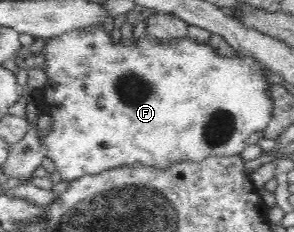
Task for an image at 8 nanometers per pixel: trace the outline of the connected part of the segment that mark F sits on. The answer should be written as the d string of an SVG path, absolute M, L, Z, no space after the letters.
M96 20L87 26L74 26L64 30L54 37L44 38L42 43L42 55L44 55L44 71L47 77L46 85L40 89L32 90L30 97L32 102L40 110L41 115L50 117L50 125L46 133L38 129L39 144L46 155L56 164L56 170L60 172L63 180L68 182L76 181L84 176L102 173L106 169L122 167L122 165L132 165L132 163L145 163L154 167L166 167L174 161L180 159L206 159L214 155L236 155L242 153L250 145L257 144L265 138L270 123L275 117L275 85L270 83L270 68L258 58L247 56L246 54L220 55L218 49L207 41L196 41L194 38L172 38L162 40L158 36L134 37L124 39L117 32L110 32L104 27L104 20Z

